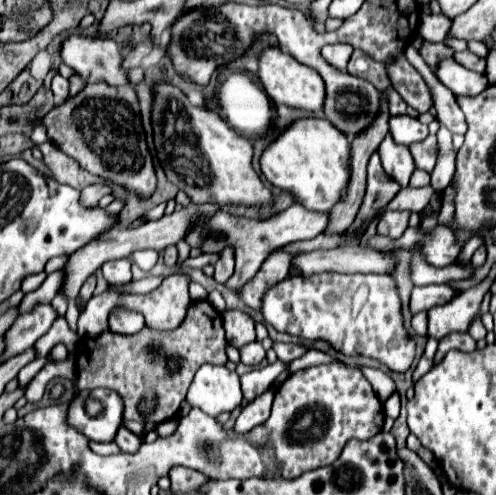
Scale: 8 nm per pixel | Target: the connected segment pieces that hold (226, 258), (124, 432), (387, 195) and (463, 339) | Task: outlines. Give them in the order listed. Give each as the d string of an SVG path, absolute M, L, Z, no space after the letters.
M224 248L222 252L218 252L218 262L214 264L214 268L216 268L214 280L218 284L224 284L234 272L234 252L232 252L232 248Z
M120 426L118 428L118 432L116 432L116 436L114 436L114 442L118 444L118 448L122 450L122 452L136 452L138 448L140 448L140 444L142 444L142 440L138 438L138 434L132 434L128 428L124 428L124 426Z
M378 152L372 154L370 164L368 164L368 188L366 188L366 196L364 202L360 206L360 212L354 220L354 224L350 226L356 228L364 218L370 218L378 208L386 206L400 190L400 184L396 184L392 178L388 178L388 174L384 172L382 164L380 164L380 156Z
M460 332L444 336L440 340L440 344L438 344L438 352L434 356L434 364L438 364L446 356L446 352L450 352L450 350L472 352L472 350L476 350L476 342L470 338L470 334L460 334Z

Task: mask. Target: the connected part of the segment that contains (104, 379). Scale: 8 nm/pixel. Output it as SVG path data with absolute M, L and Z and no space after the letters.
M194 302L188 308L184 324L180 324L176 330L170 330L170 332L142 328L138 334L120 336L120 334L106 330L100 336L82 338L76 346L76 374L78 374L76 386L80 390L94 390L94 388L116 390L124 400L126 420L166 422L178 414L180 402L186 398L192 378L202 364L226 364L228 362L226 346L228 346L228 340L224 336L220 312L216 312L210 302Z

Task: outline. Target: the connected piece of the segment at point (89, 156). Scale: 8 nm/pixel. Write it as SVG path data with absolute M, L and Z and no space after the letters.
M88 84L84 92L52 108L40 122L46 124L48 138L62 152L76 158L82 168L88 168L88 172L98 174L108 182L118 182L134 190L140 198L152 196L156 174L140 124L138 98L130 86Z

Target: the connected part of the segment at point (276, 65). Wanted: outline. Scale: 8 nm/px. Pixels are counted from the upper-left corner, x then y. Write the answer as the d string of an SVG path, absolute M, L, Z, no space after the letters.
M276 46L266 48L260 56L258 56L258 78L262 82L264 92L274 100L274 102L282 102L290 108L300 108L306 112L318 112L322 110L324 104L324 82L320 78L320 74L304 64L300 64L294 56L282 52Z

